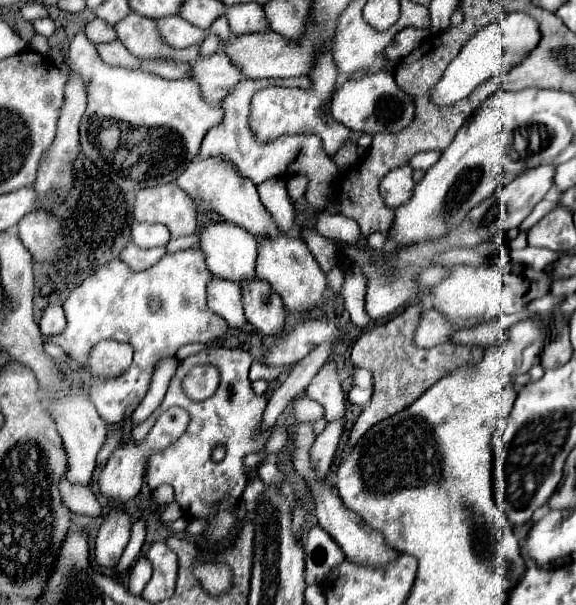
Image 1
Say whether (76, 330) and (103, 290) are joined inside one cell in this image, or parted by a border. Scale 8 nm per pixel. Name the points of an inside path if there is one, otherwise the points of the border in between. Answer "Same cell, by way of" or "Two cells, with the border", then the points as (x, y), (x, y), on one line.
Same cell, by way of (100, 315)

